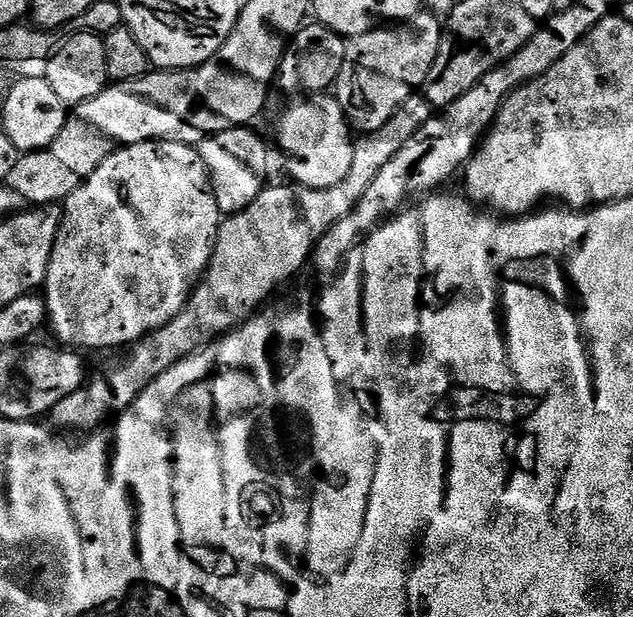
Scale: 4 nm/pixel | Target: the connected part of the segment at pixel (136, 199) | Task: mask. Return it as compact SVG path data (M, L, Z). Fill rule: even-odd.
M153 141L122 147L110 157L106 157L106 161L102 161L98 169L94 169L92 176L78 189L74 189L74 193L70 193L70 197L62 204L58 237L54 241L54 253L50 253L50 265L42 288L42 306L46 312L46 323L49 328L52 326L58 341L56 343L68 349L83 349L85 352L108 351L111 347L124 349L137 343L142 336L157 331L174 317L178 317L178 313L192 296L196 284L204 278L204 270L208 267L216 244L216 228L221 222L222 216L212 196L212 183L208 179L208 171L195 146Z

